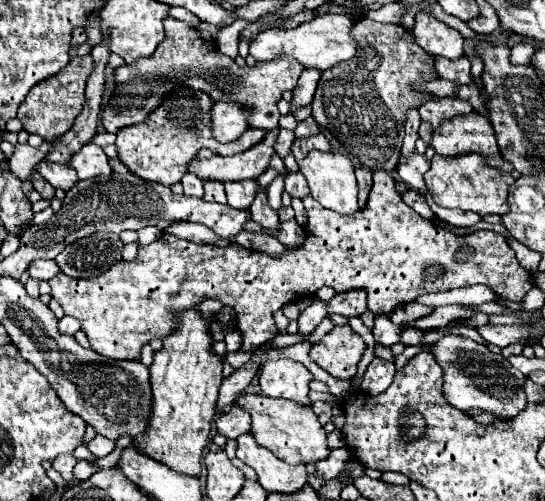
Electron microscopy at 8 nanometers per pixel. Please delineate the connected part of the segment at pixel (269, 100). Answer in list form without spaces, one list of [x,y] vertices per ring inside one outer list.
[[[166,18],[164,20],[166,36],[158,44],[156,52],[146,60],[136,60],[132,66],[116,68],[116,90],[112,92],[108,104],[102,108],[102,126],[106,132],[116,132],[120,126],[136,124],[138,120],[148,118],[148,112],[160,104],[160,96],[168,92],[178,92],[182,86],[192,92],[208,92],[216,102],[218,100],[234,100],[252,106],[252,114],[248,118],[252,128],[272,130],[278,126],[280,114],[276,102],[282,98],[282,92],[292,90],[304,70],[292,58],[274,58],[268,62],[256,62],[254,66],[238,66],[232,58],[222,56],[216,44],[208,44],[200,40],[198,32],[188,24]]]

